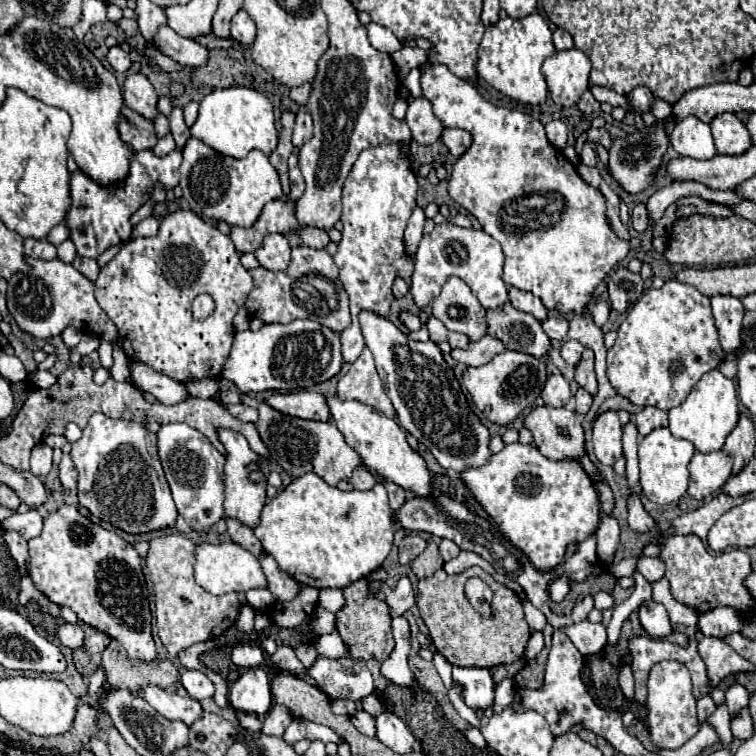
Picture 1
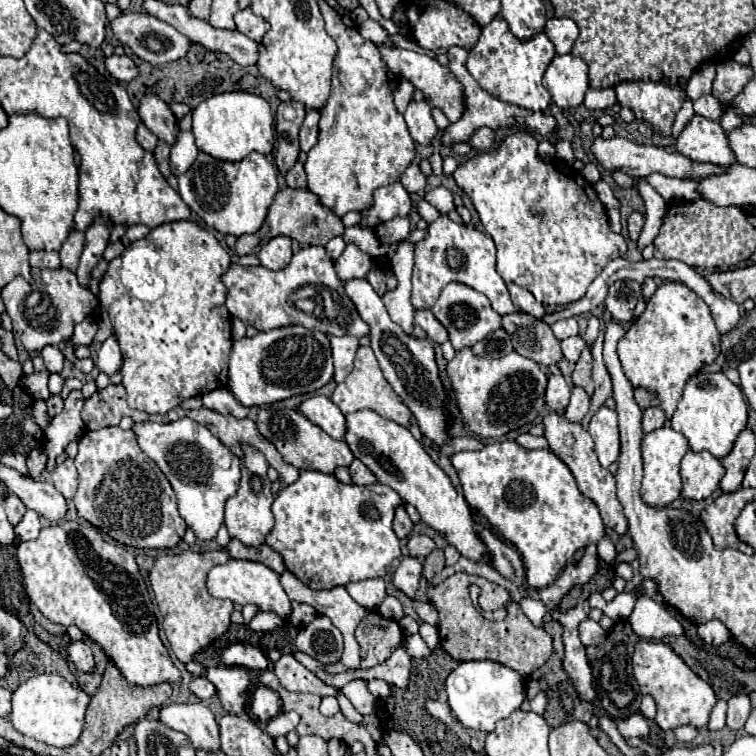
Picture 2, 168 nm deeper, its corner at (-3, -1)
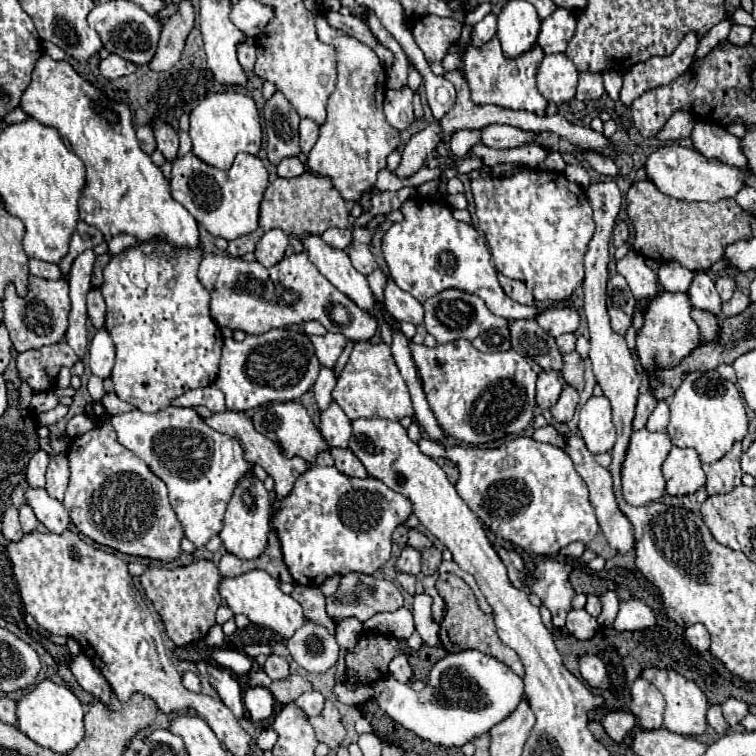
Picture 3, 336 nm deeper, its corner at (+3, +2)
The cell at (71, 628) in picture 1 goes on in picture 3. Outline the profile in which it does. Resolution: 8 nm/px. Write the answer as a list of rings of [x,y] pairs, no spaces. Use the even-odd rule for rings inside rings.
[[[84,653],[72,657],[70,669],[72,669],[72,673],[74,673],[74,677],[76,677],[76,681],[80,683],[82,689],[90,691],[96,699],[100,699],[104,703],[110,701],[110,685],[108,685],[108,681],[104,679],[100,669]]]

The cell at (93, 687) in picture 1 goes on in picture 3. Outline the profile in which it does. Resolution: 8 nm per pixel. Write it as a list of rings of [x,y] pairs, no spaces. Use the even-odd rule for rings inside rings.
[[[44,679],[34,689],[22,695],[22,699],[16,705],[16,717],[18,717],[18,729],[22,733],[26,733],[40,747],[50,749],[54,753],[68,753],[84,737],[82,703],[66,685],[58,685],[50,679]]]

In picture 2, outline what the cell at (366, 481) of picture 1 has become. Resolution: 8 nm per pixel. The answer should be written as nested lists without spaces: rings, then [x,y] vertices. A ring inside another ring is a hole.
[[[358,458],[352,460],[352,464],[348,466],[348,470],[350,470],[352,482],[358,484],[358,486],[368,486],[368,484],[374,484],[376,482],[376,476]]]

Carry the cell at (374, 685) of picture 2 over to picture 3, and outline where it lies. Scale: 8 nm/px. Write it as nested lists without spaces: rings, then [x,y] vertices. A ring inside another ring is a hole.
[[[460,651],[446,655],[432,667],[430,681],[422,691],[414,691],[390,675],[374,681],[372,691],[382,711],[418,737],[436,745],[462,747],[476,735],[490,731],[518,707],[524,695],[524,683],[498,659],[480,651]]]

